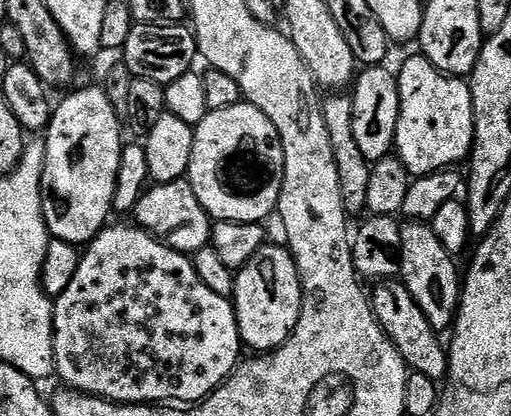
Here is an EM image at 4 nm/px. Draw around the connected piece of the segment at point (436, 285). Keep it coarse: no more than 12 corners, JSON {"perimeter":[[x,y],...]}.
{"perimeter":[[428,223],[402,227],[400,279],[438,330],[463,287]]}

